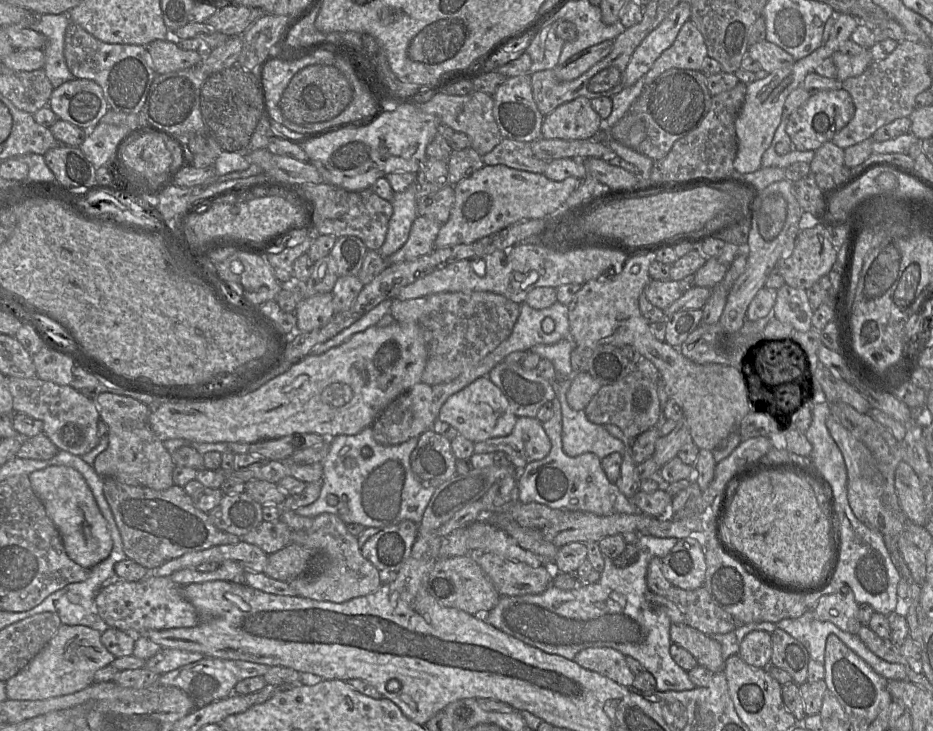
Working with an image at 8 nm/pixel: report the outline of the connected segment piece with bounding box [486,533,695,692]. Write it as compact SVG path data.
M640 533L632 535L638 547L638 559L624 568L616 567L604 556L604 569L597 583L584 583L573 590L550 585L540 594L501 596L490 614L492 626L546 653L574 660L586 648L613 648L636 659L656 680L656 690L687 691L695 688L688 672L670 654L671 621L662 610L655 610L646 600L646 575L653 557L663 558L679 539L660 538Z

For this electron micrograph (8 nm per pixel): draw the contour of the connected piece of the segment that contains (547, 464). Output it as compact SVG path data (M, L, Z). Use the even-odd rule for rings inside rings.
M557 397L552 400L553 415L542 423L551 442L549 454L533 461L518 472L518 500L522 503L539 503L553 509L584 511L596 515L636 514L638 507L627 498L615 483L608 480L601 466L601 459L594 453L576 457L565 454L562 448L562 412Z

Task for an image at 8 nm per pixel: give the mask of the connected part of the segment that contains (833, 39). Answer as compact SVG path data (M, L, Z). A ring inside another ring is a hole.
M836 14L836 21L828 40L810 55L797 60L791 67L769 73L761 80L755 80L747 85L745 100L735 121L735 132L738 142L734 169L739 174L753 173L761 168L764 152L770 147L774 134L781 122L784 103L789 94L800 87L809 73L814 73L816 67L826 58L837 52L844 42L851 38L859 22L848 14Z

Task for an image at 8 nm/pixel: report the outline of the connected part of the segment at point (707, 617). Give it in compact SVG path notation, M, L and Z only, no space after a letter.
M671 586L666 597L680 609L687 625L704 634L725 634L745 625L715 603L704 586L695 590Z

